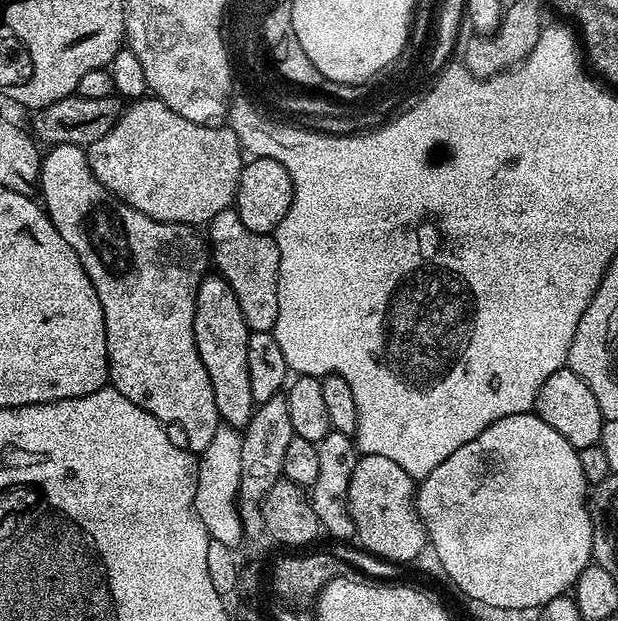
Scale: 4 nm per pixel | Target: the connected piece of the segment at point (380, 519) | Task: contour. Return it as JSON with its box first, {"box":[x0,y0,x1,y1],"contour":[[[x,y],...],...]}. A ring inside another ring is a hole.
{"box":[349,454,427,564],"contour":[[[361,454],[358,457],[355,472],[351,472],[349,511],[356,541],[378,559],[409,564],[427,543],[425,525],[417,511],[415,479],[403,472],[395,460],[387,460],[387,456]]]}

